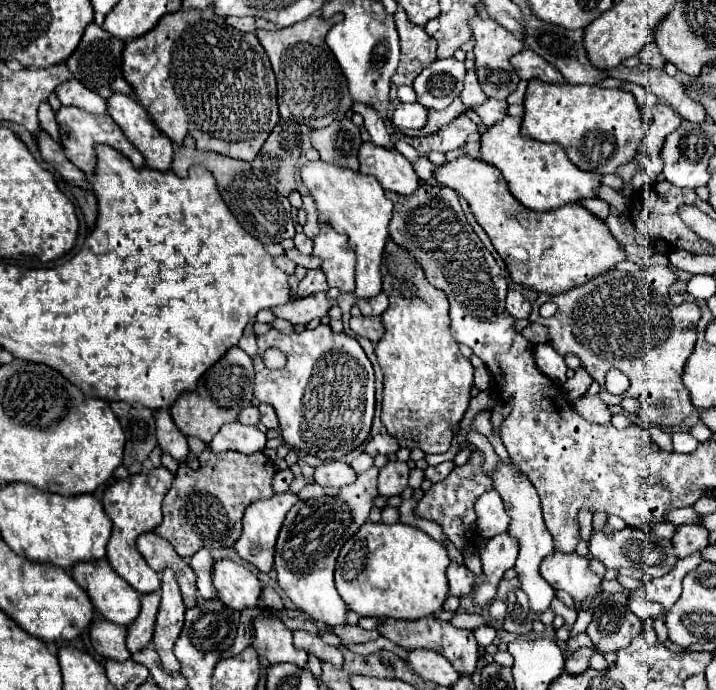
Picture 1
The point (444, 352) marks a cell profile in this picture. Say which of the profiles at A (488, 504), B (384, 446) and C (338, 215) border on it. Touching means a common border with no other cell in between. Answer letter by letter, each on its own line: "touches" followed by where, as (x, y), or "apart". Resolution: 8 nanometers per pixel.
A: apart
B: touches (394, 436)
C: touches (380, 264)

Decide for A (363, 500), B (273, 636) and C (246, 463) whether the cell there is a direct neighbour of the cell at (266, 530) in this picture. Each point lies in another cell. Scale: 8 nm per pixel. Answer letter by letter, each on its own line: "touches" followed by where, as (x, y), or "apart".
A: touches (279, 532)
B: apart
C: touches (245, 510)

